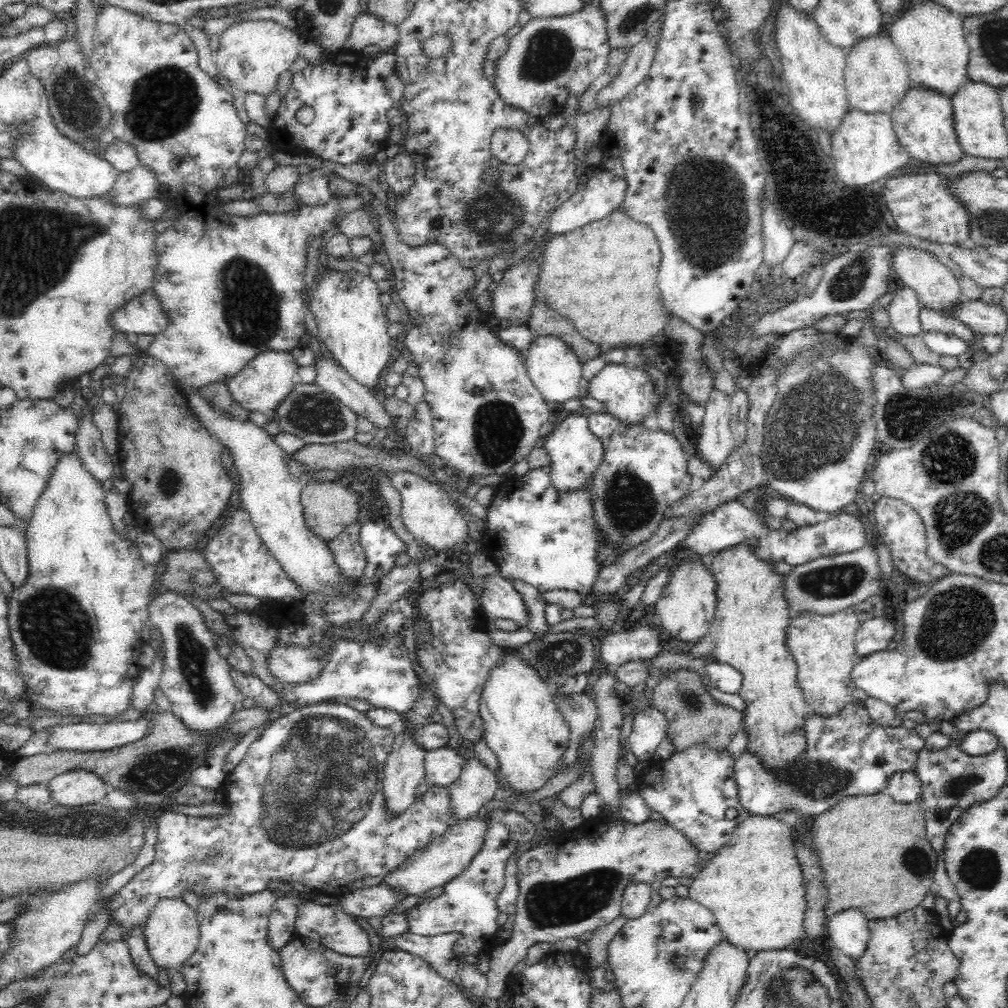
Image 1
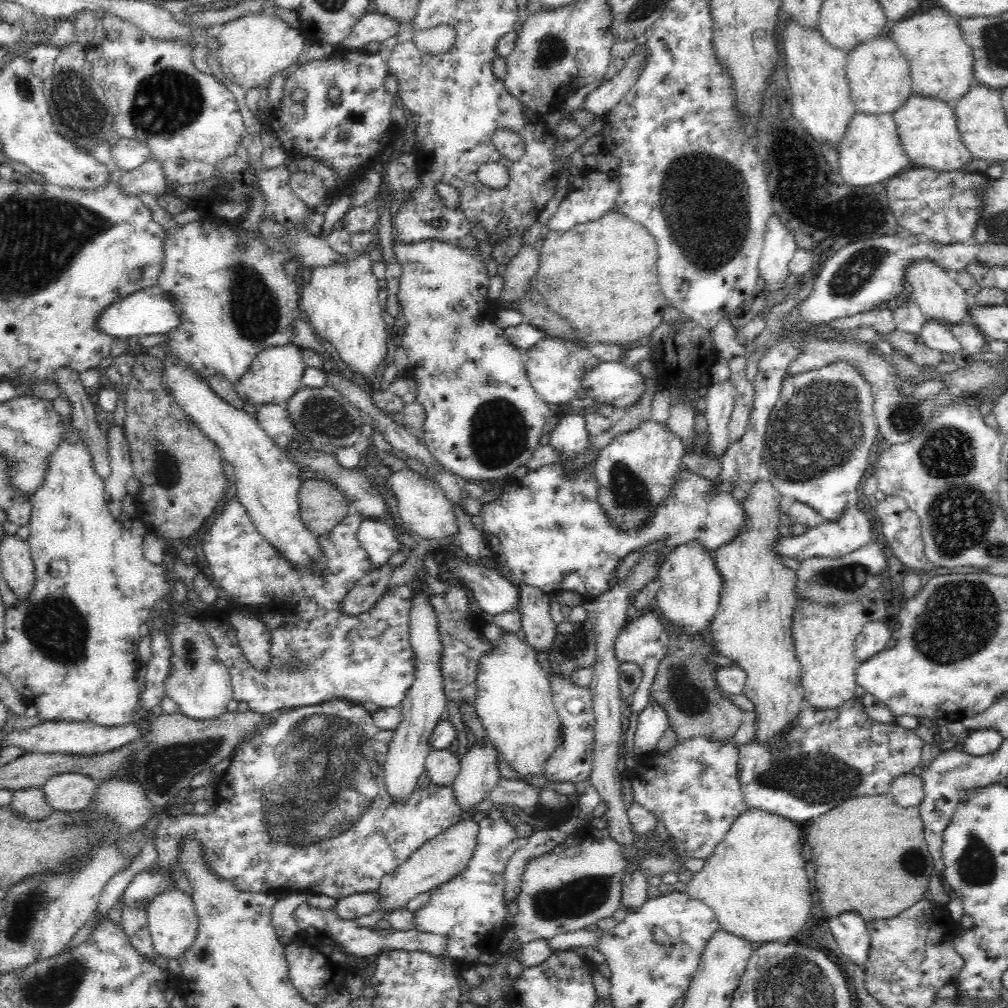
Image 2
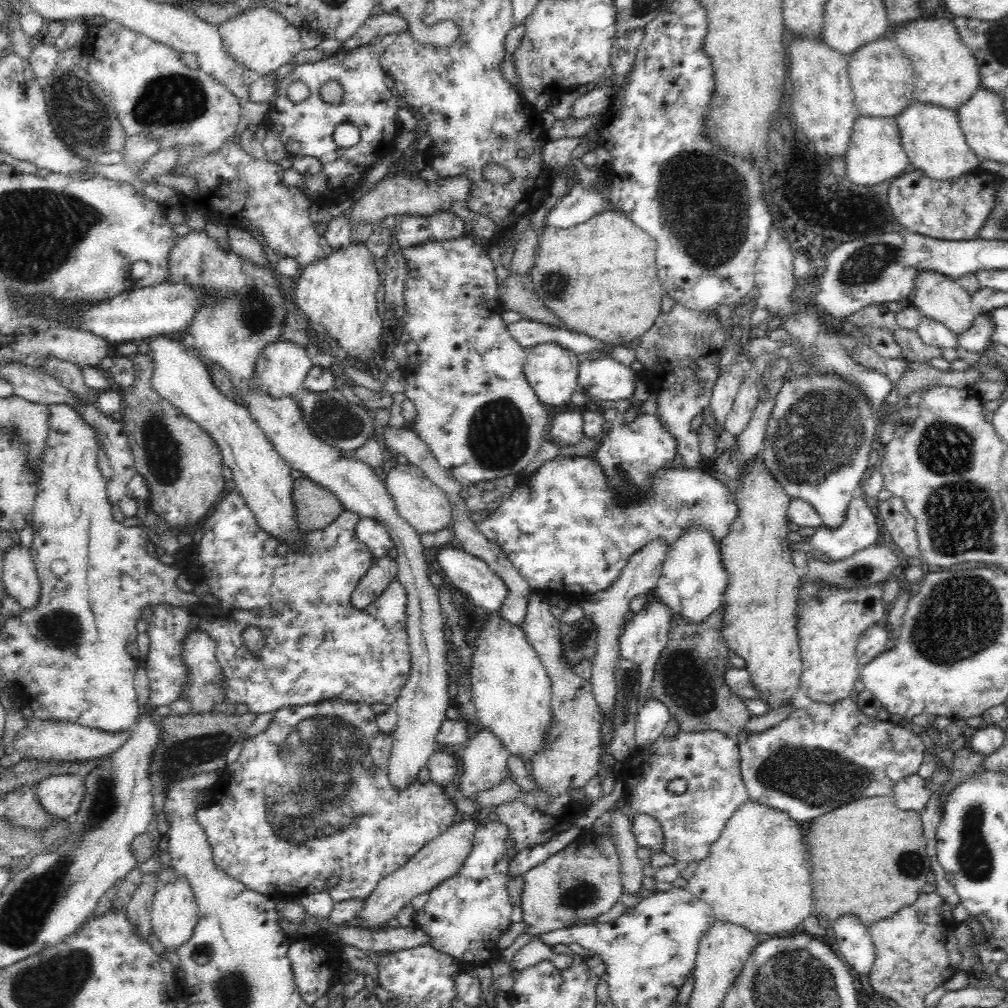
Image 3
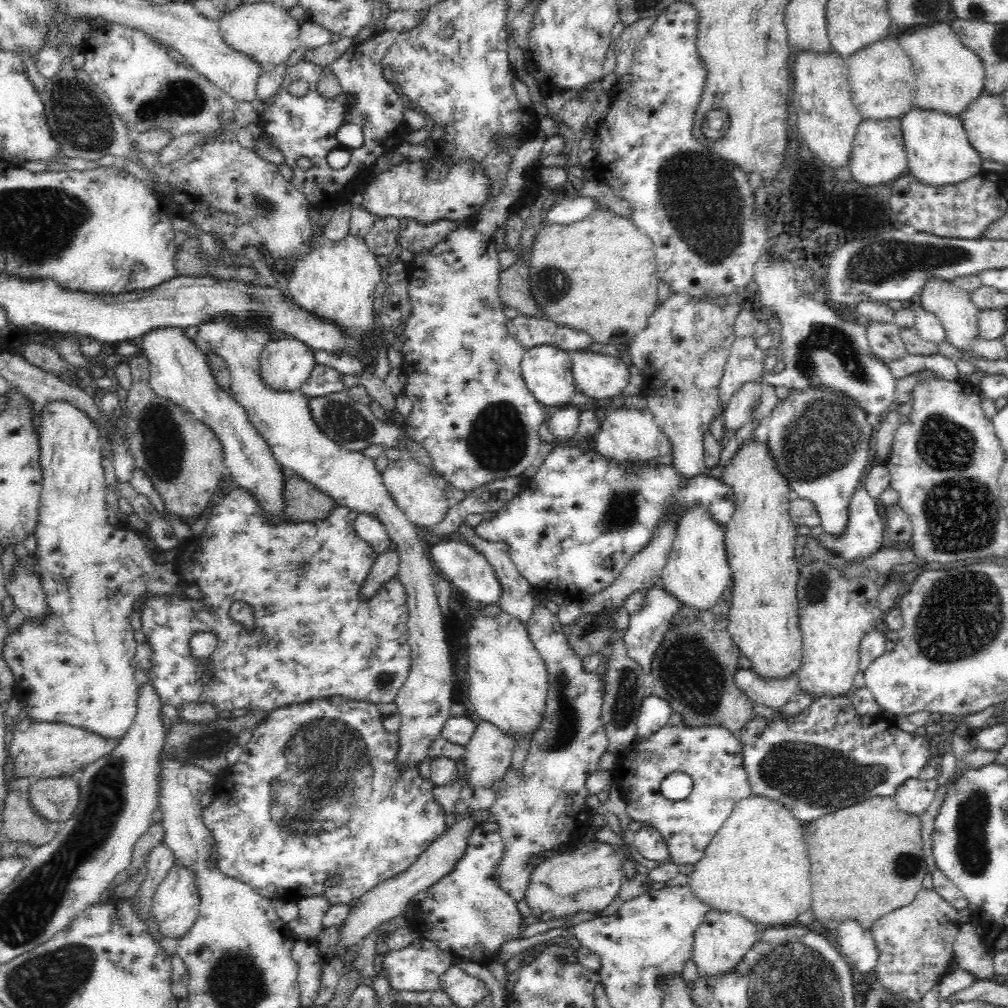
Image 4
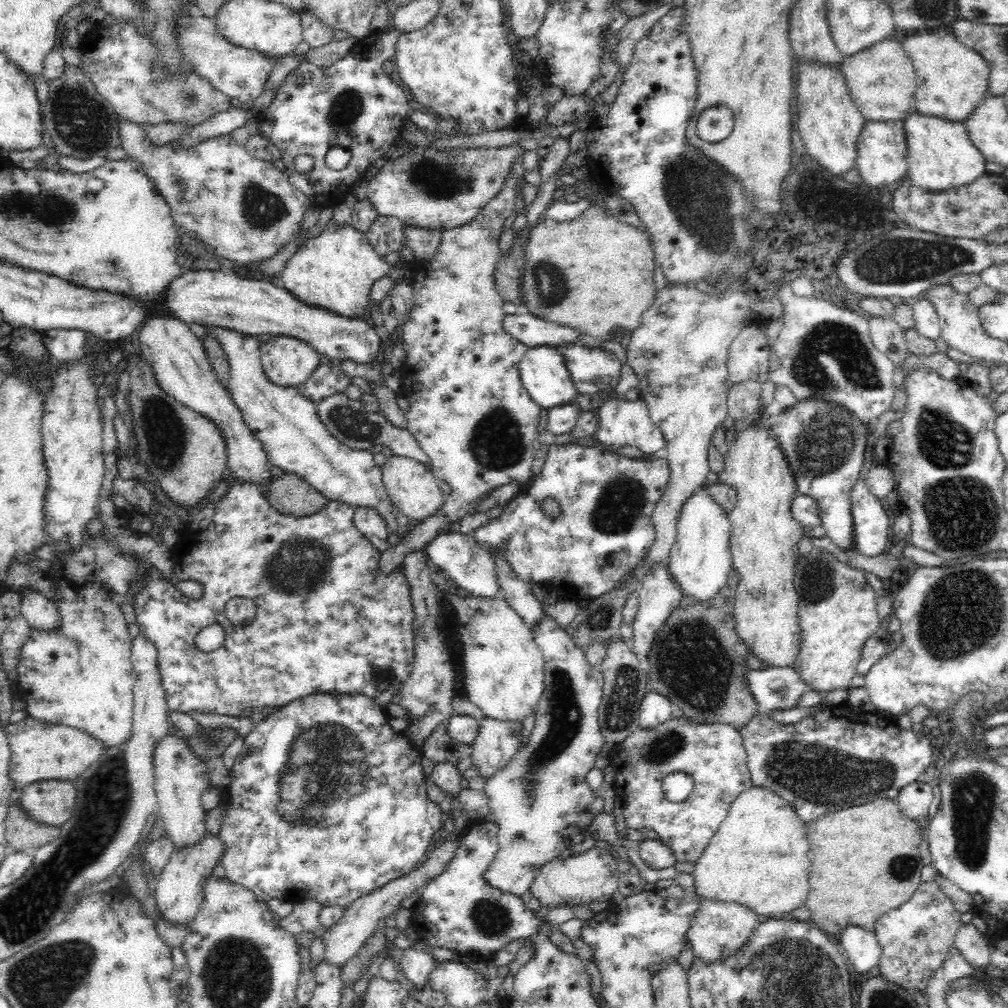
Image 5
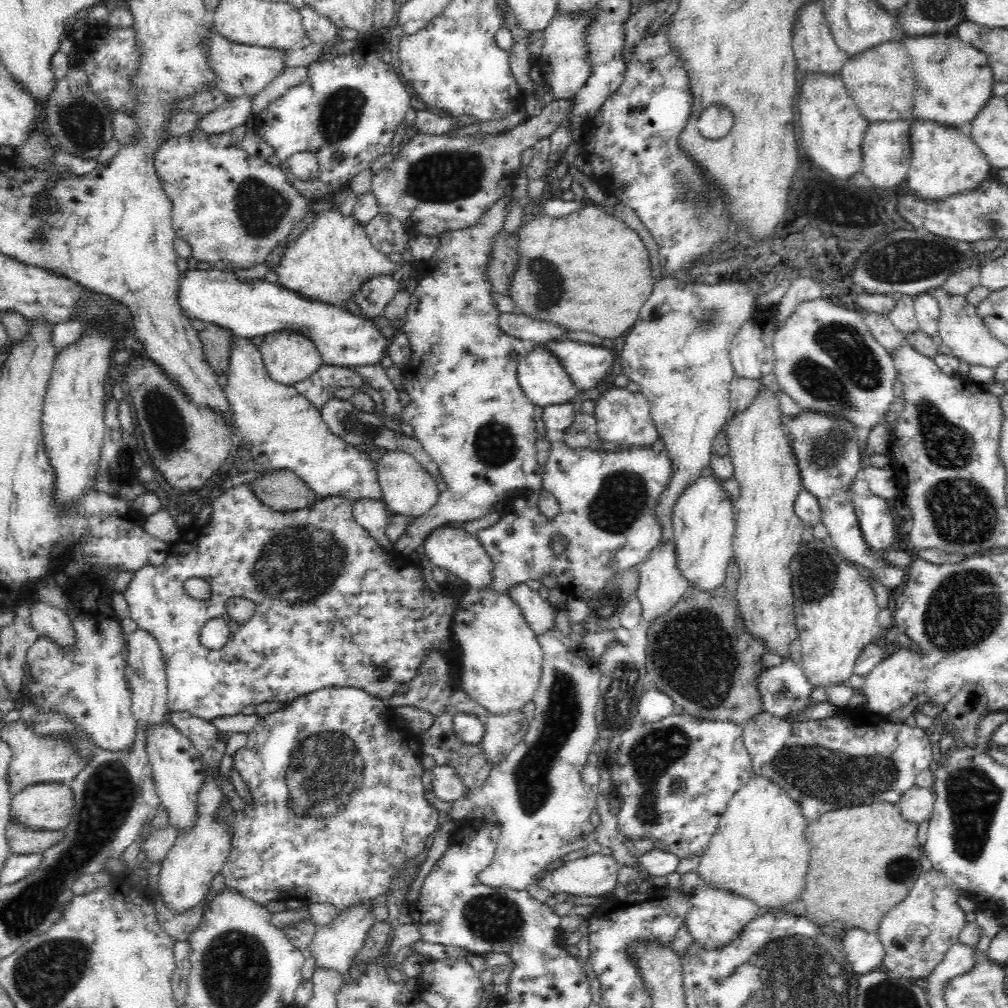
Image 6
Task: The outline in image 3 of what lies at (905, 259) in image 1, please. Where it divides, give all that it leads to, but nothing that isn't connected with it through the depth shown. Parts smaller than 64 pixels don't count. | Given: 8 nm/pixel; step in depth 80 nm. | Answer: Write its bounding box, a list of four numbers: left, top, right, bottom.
[911,270,976,337]

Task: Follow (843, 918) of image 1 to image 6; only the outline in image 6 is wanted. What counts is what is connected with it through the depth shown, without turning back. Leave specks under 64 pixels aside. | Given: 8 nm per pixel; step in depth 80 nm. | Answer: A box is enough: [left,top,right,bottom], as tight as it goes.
[839,928,885,974]

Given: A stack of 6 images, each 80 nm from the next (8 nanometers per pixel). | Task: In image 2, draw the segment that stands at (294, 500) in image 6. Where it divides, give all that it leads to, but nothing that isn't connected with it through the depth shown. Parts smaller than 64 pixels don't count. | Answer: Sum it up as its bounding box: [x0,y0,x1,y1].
[299,480,352,536]

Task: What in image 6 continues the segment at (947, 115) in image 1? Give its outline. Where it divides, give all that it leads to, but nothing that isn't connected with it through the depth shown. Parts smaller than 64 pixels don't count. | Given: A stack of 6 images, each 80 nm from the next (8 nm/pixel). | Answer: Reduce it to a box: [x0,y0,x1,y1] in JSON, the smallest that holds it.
[904,118,990,200]

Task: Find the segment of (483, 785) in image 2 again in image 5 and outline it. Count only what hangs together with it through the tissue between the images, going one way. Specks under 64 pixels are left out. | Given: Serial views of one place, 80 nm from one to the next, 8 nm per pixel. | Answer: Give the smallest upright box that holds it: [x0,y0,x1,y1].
[470,717,522,780]

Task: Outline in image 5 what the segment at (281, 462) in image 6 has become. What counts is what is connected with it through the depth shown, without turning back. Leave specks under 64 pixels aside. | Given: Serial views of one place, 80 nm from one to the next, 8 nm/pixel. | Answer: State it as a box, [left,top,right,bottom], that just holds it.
[204,326,412,541]

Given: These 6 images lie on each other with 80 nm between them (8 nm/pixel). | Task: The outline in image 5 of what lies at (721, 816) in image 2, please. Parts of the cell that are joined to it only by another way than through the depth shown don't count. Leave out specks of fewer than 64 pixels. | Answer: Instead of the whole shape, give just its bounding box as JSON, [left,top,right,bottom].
[608,716,753,863]

